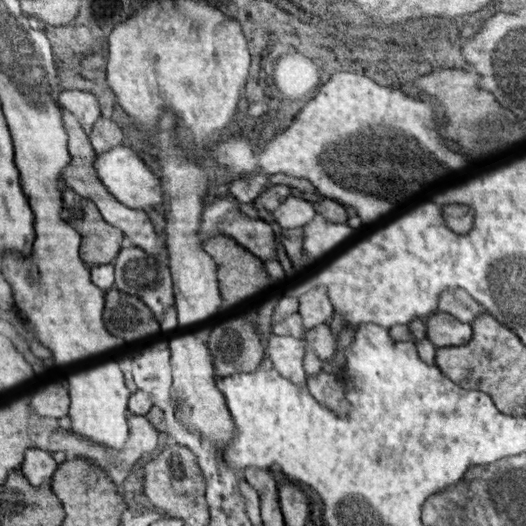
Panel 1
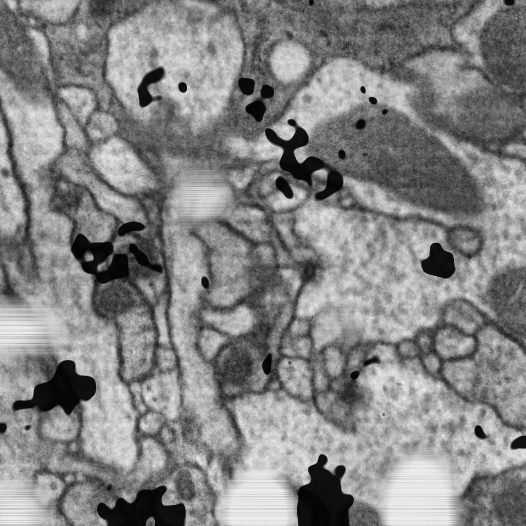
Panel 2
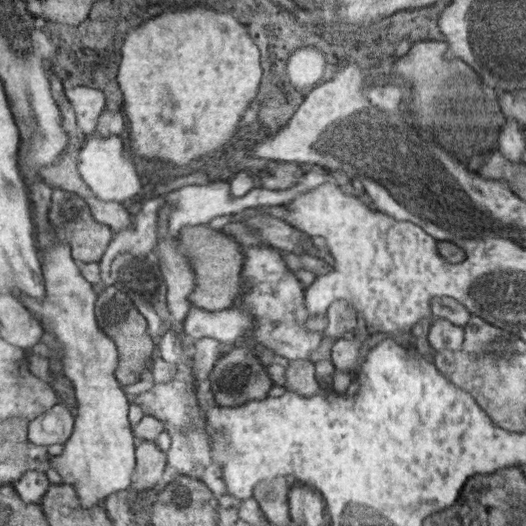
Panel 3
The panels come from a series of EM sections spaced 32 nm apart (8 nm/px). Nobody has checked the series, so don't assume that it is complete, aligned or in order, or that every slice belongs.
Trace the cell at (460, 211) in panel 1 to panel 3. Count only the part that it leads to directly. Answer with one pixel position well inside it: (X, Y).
(452, 254)

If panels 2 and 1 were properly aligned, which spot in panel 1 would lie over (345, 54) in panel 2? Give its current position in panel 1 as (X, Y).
(353, 71)

